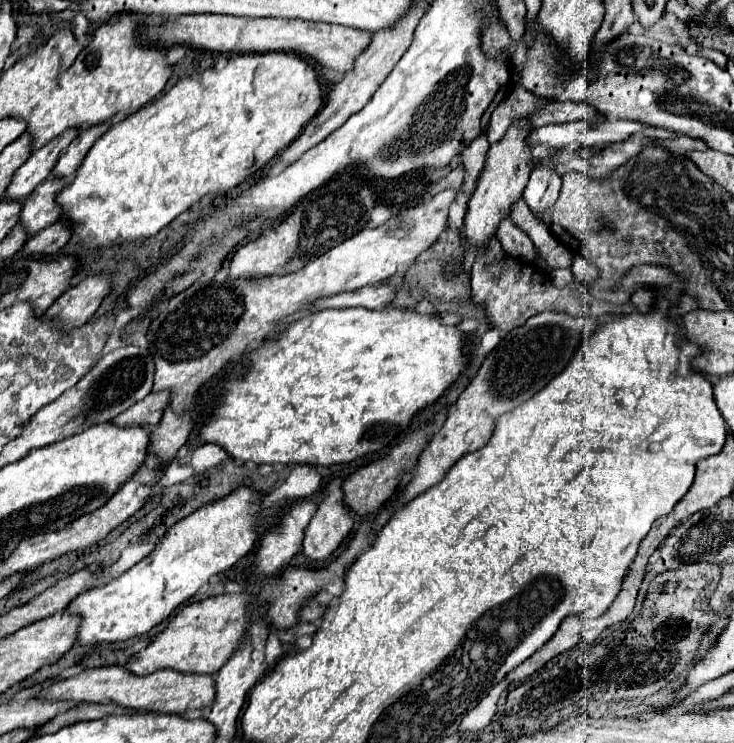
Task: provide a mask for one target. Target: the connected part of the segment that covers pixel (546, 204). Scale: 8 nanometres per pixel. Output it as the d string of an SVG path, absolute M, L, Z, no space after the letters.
M541 166L541 170L531 172L523 198L529 210L541 216L543 212L549 212L553 208L553 204L559 198L559 190L561 190L559 174L553 174L553 170L545 170L545 166Z

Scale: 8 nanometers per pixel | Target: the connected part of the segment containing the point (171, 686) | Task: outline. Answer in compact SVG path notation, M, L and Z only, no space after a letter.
M103 666L81 670L63 680L55 680L53 684L43 684L39 698L49 700L77 700L77 702L97 702L97 704L117 704L129 710L151 710L151 712L165 712L165 714L183 714L187 710L201 710L215 702L215 680L211 674L183 674L177 670L157 670L147 676L137 676L121 666Z

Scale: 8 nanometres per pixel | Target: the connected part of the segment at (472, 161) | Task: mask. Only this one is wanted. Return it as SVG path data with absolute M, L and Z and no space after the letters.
M485 134L481 138L475 138L467 148L465 154L461 154L461 162L465 166L465 186L469 186L469 190L465 190L463 196L469 196L475 190L475 180L479 176L479 172L485 166L485 156L489 152L489 142L485 138Z

